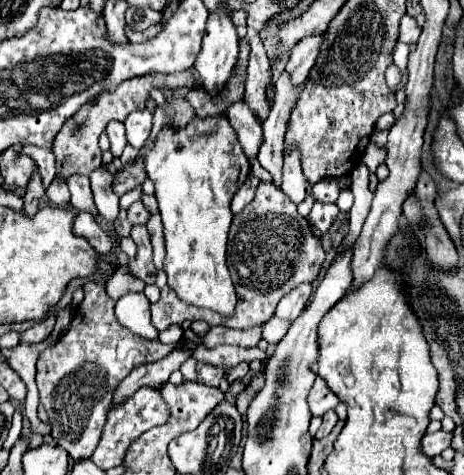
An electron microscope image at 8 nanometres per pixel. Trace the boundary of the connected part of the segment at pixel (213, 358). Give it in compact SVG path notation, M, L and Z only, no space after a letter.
M199 346L197 350L193 350L193 356L201 362L207 362L211 366L217 366L223 370L223 378L219 388L223 392L227 392L229 382L227 382L227 372L231 370L231 366L243 362L243 360L263 360L265 358L265 350L259 348L241 348L241 346L217 346L213 350Z

